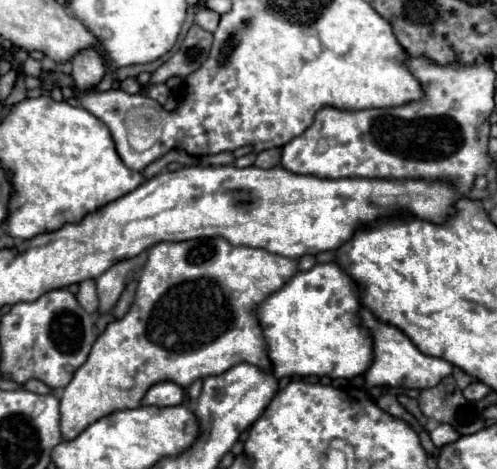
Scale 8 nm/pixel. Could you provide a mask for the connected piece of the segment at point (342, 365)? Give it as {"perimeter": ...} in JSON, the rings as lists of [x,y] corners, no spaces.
{"perimeter":[[[336,262],[316,264],[308,272],[298,272],[282,290],[268,296],[258,306],[258,318],[262,324],[264,340],[268,344],[268,356],[272,360],[275,378],[286,376],[316,376],[316,378],[354,378],[368,368],[368,360],[372,360],[372,348],[368,348],[368,336],[356,328],[356,308],[362,308],[360,302],[362,286],[356,284]]]}

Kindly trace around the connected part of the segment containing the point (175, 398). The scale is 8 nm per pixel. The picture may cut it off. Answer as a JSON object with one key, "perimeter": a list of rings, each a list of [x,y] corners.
{"perimeter":[[[160,382],[154,384],[146,396],[142,398],[142,406],[158,406],[158,408],[166,408],[166,406],[178,406],[184,400],[184,390],[174,384],[174,382]]]}

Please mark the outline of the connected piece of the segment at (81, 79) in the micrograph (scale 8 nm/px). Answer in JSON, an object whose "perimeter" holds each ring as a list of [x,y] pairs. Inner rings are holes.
{"perimeter":[[[84,48],[72,58],[72,78],[76,82],[78,92],[94,88],[102,80],[102,76],[104,64],[94,48]]]}

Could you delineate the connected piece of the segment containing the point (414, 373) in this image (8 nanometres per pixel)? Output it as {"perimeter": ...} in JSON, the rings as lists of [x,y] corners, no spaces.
{"perimeter":[[[362,308],[360,310],[362,316],[362,324],[366,328],[370,328],[372,338],[374,338],[374,362],[372,366],[366,370],[364,378],[366,378],[366,388],[372,386],[390,386],[390,388],[406,388],[406,390],[424,390],[424,388],[434,388],[436,384],[440,384],[442,378],[452,374],[452,364],[442,360],[442,358],[432,358],[422,354],[404,332],[400,332],[400,328],[390,326],[386,322],[378,322],[378,318],[368,310]]]}

